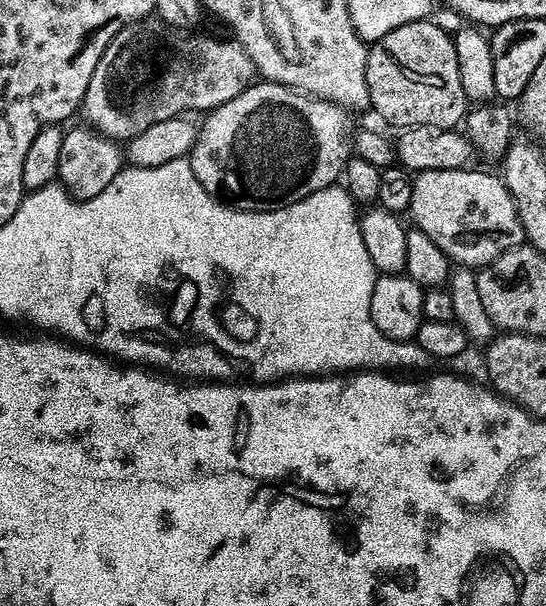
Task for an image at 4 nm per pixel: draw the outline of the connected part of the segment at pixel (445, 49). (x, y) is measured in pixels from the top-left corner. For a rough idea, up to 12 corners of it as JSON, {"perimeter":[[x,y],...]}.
{"perimeter":[[403,24],[369,46],[368,105],[396,128],[464,123],[450,31]]}

